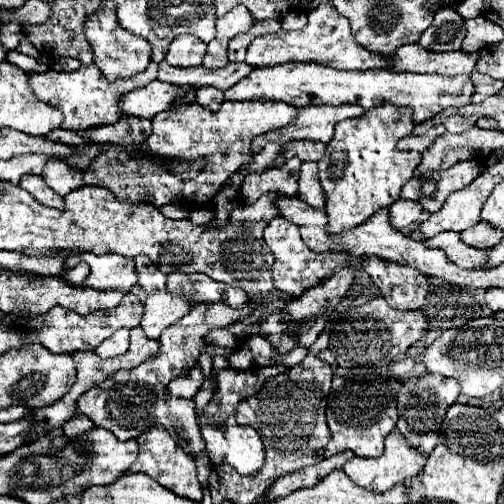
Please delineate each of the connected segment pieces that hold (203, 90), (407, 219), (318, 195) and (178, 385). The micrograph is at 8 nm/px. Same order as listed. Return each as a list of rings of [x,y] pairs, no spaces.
[[[207,85],[207,87],[199,87],[199,89],[197,89],[195,103],[199,103],[201,107],[207,107],[207,109],[215,111],[217,107],[221,107],[223,101],[225,101],[225,93],[223,93],[221,89],[213,89],[211,85]]]
[[[397,201],[389,207],[389,221],[395,229],[401,231],[413,225],[421,213],[423,213],[423,207],[419,201]]]
[[[307,161],[301,165],[301,177],[299,177],[299,195],[301,201],[305,201],[307,205],[315,207],[315,209],[323,209],[325,207],[325,195],[321,191],[319,185],[319,177],[317,177],[317,163]]]
[[[195,367],[189,375],[173,379],[167,387],[167,393],[177,395],[177,397],[185,397],[185,399],[193,399],[195,393],[199,391],[201,383],[203,383],[203,373],[199,367]]]

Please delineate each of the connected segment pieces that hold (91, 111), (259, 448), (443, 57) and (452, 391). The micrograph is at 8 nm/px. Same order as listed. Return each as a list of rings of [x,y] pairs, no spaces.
[[[149,63],[147,71],[131,77],[131,79],[123,79],[123,81],[115,81],[113,85],[109,81],[105,81],[105,75],[97,69],[97,65],[81,65],[77,71],[53,71],[49,69],[47,73],[31,73],[29,75],[29,85],[33,87],[33,93],[41,99],[41,101],[49,101],[51,105],[55,105],[57,109],[63,111],[65,121],[63,121],[63,129],[69,131],[85,131],[91,127],[99,127],[99,125],[115,125],[117,121],[131,117],[129,113],[125,113],[119,107],[119,99],[133,91],[139,89],[143,85],[149,85],[149,81],[157,79],[157,71],[159,65],[157,63]]]
[[[275,363],[275,365],[265,365],[265,367],[251,367],[247,371],[235,371],[235,369],[219,369],[217,371],[217,379],[215,379],[215,393],[213,399],[203,407],[203,413],[199,417],[199,429],[201,429],[201,437],[207,443],[207,455],[211,459],[211,463],[219,465],[219,463],[229,463],[233,465],[241,475],[251,475],[255,471],[261,469],[261,465],[265,463],[265,447],[261,437],[257,435],[255,429],[245,427],[245,425],[237,425],[235,421],[235,409],[237,403],[243,399],[253,397],[255,393],[261,391],[261,387],[271,379],[277,377],[281,371],[289,369],[283,363]]]
[[[403,45],[393,57],[393,71],[413,73],[439,73],[439,75],[469,75],[479,61],[479,53],[431,53],[421,45]]]
[[[427,373],[421,377],[411,377],[409,381],[403,383],[399,389],[399,399],[397,399],[397,411],[399,411],[399,421],[397,429],[421,451],[421,453],[431,453],[437,445],[437,435],[441,421],[445,419],[447,409],[457,401],[461,395],[461,385],[455,379],[445,379],[435,373]]]

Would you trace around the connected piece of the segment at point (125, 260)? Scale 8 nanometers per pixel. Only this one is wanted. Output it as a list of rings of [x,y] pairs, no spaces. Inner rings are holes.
[[[83,253],[77,257],[69,257],[65,261],[65,269],[77,265],[77,263],[89,263],[91,273],[85,279],[85,287],[97,289],[97,291],[109,291],[119,289],[121,293],[129,293],[133,285],[137,285],[137,271],[135,261],[129,257],[121,257],[117,253],[113,255],[95,255],[95,253]]]

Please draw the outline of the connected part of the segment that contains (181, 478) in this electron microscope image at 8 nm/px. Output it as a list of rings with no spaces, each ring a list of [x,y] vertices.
[[[161,425],[153,427],[151,431],[137,437],[137,443],[139,443],[139,455],[137,455],[137,461],[129,467],[129,473],[143,471],[151,479],[155,479],[159,485],[173,491],[175,495],[191,499],[191,501],[201,501],[201,485],[197,481],[197,469],[195,469],[193,457],[187,455]]]

